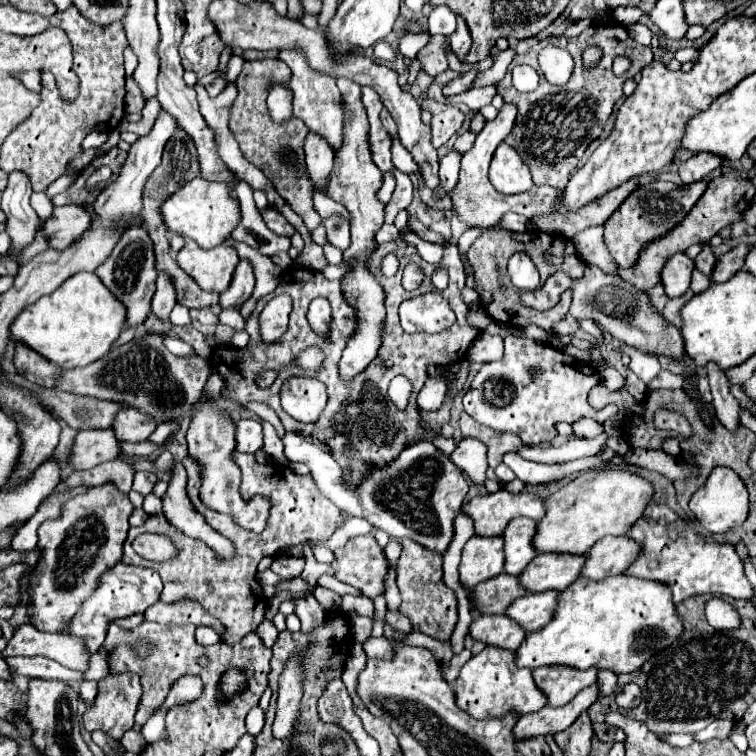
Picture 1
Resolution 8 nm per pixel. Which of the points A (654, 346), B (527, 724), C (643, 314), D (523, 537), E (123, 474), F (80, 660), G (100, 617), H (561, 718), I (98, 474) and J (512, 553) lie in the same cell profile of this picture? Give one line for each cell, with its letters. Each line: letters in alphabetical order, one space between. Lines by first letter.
A C
B H
D J
E I
F
G

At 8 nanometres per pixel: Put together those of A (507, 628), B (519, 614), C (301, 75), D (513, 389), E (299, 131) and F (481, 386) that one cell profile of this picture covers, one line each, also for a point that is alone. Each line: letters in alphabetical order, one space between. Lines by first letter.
A
B
C
D F
E

